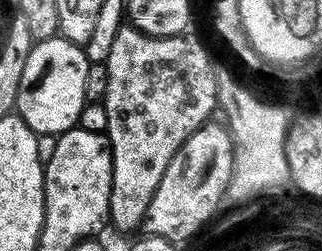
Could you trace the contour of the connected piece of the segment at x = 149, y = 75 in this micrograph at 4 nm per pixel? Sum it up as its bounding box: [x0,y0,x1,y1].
[101,26,218,232]

